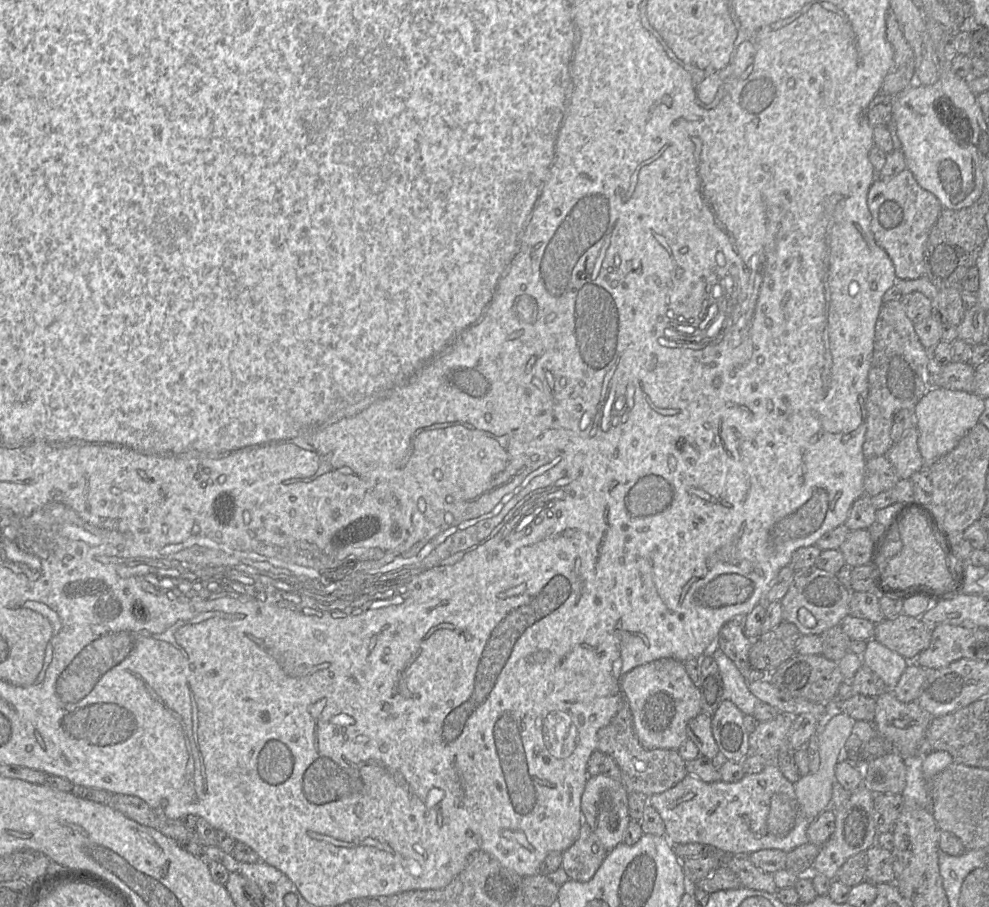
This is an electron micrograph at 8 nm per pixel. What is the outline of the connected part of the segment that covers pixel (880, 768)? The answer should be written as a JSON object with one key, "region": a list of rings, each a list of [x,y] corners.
{"region":[[[896,751],[871,759],[862,765],[864,785],[873,793],[902,794],[906,782],[903,757]]]}

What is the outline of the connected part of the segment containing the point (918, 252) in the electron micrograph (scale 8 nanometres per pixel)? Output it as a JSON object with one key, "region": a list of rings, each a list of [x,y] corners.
{"region":[[[906,168],[888,181],[876,177],[868,190],[867,205],[872,217],[874,240],[891,259],[897,280],[923,277],[925,243],[943,209],[939,200],[922,189]]]}

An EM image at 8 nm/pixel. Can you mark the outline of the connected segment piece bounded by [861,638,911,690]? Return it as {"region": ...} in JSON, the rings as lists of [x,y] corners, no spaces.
{"region":[[[874,638],[867,641],[861,658],[863,665],[877,674],[888,690],[892,690],[896,686],[903,671],[911,662]]]}

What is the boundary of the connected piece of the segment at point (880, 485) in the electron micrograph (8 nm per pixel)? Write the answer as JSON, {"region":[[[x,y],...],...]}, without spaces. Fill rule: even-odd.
{"region":[[[886,455],[867,459],[864,473],[865,494],[875,496],[892,489],[898,480],[898,475]]]}

